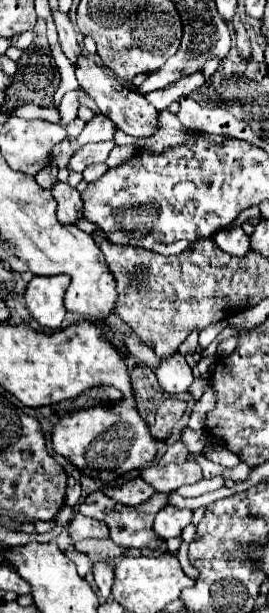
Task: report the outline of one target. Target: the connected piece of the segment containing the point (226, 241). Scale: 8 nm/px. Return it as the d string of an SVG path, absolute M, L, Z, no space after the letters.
M242 227L218 231L214 235L214 241L222 251L226 251L230 255L236 255L236 257L242 257L250 251L250 241L248 241L248 235L242 231Z

